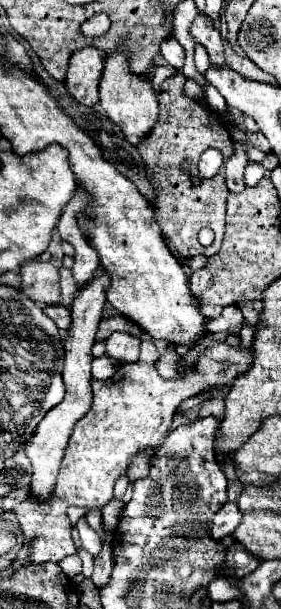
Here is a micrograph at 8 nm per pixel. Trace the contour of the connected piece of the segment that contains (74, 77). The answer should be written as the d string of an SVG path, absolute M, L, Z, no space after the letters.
M85 46L71 54L65 86L69 94L85 106L99 102L99 78L103 72L103 56L95 46Z

